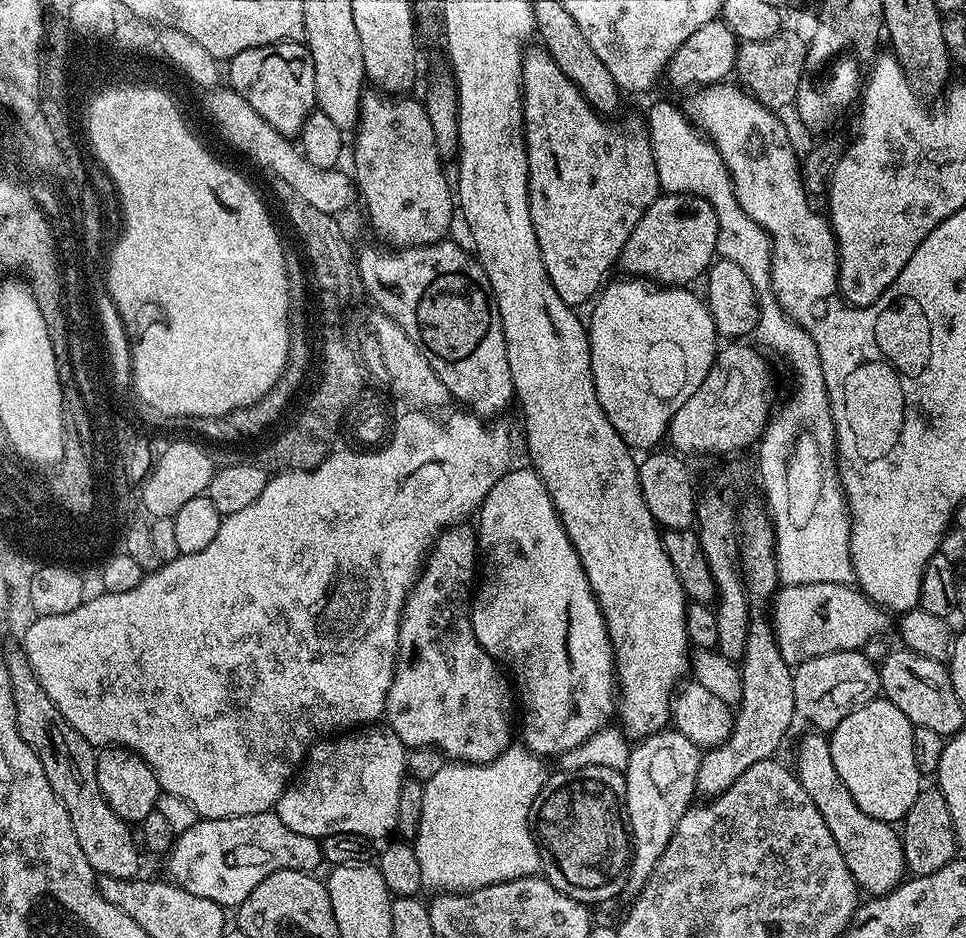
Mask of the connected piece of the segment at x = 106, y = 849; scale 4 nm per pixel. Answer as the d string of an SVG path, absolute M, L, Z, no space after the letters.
M19 647L7 649L6 670L10 672L10 690L14 690L18 730L34 754L38 754L38 762L42 762L42 770L46 770L46 778L54 794L62 806L66 806L66 814L70 814L70 822L74 826L78 846L82 846L82 854L86 854L86 862L90 862L100 876L127 880L139 877L141 849L137 837L128 821L118 818L118 814L110 810L106 798L102 798L102 790L98 790L97 749L86 742L86 738L82 738L82 734L78 734L66 718L62 718L58 706L54 706L54 702L50 702L50 694L42 690L42 682L38 682L26 654Z

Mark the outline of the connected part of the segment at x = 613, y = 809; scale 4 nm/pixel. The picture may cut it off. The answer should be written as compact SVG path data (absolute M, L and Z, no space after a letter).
M586 766L582 770L570 770L562 772L553 771L548 777L548 781L542 786L538 798L534 798L532 803L532 815L530 817L530 827L532 838L536 841L540 851L540 866L543 879L549 880L562 894L566 894L571 900L579 900L580 903L595 906L599 900L612 900L621 891L625 891L626 884L621 877L627 873L628 863L632 861L632 838L628 831L628 822L624 815L624 803L626 802L626 782L623 771L619 768L607 768L606 766Z

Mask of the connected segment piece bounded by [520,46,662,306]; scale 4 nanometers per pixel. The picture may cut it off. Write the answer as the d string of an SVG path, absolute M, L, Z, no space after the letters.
M543 47L534 48L525 51L520 83L524 90L530 218L534 222L534 234L542 250L546 274L554 290L558 290L558 298L573 306L587 305L609 279L608 271L619 261L622 246L626 246L626 238L630 238L642 214L646 214L648 207L661 195L658 166L654 166L654 150L641 121L639 124L636 120L628 120L621 128L607 124L604 121L607 119L588 105L578 86L558 70L554 58L550 58Z

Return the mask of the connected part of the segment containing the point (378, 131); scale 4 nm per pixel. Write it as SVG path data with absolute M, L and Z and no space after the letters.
M368 90L365 91L364 97L360 100L360 120L357 122L356 127L354 129L354 135L356 135L356 145L351 145L350 148L350 156L352 152L352 164L356 167L356 172L354 171L354 179L356 181L356 187L358 189L359 195L362 197L362 204L364 200L364 204L368 207L368 220L372 223L372 228L374 231L377 232L378 235L381 236L383 243L385 245L391 246L393 249L397 248L417 248L419 244L434 244L437 240L443 240L445 237L449 235L448 227L452 224L452 212L454 216L454 188L453 185L450 183L450 176L447 176L444 173L444 164L445 161L442 159L440 151L438 150L438 146L436 145L436 139L434 138L434 126L430 126L430 118L426 114L426 110L424 109L423 103L419 99L416 100L408 100L412 98L405 98L403 95L400 94L385 94L379 90Z

